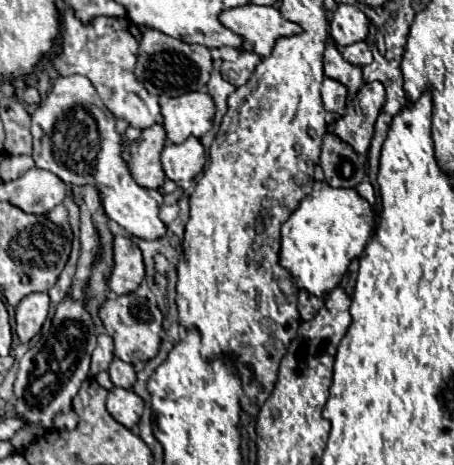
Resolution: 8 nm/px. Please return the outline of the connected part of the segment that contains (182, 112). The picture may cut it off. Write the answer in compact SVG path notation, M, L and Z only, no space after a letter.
M183 93L161 105L163 127L171 143L183 143L187 137L203 137L215 115L215 103L207 93Z

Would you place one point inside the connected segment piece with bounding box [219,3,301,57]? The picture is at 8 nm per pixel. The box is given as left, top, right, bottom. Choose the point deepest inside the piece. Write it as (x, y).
(260, 27)

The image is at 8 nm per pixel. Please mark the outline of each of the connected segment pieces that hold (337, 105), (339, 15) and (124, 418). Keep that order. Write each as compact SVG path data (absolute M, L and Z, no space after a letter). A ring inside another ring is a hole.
M325 77L323 89L321 89L321 97L323 97L325 111L343 113L343 111L345 111L345 103L347 103L347 87L341 85L341 83L335 81L335 79Z
M339 5L329 23L331 37L339 47L363 41L369 31L369 19L355 5Z
M113 387L109 391L109 397L107 397L107 411L111 413L111 417L117 423L131 429L139 421L141 413L143 413L143 401L141 401L141 397L137 397L129 389Z

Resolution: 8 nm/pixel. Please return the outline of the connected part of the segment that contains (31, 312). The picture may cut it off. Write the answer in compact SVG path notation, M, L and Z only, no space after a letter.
M29 293L23 297L23 301L17 305L17 335L21 343L29 343L43 327L47 313L49 313L49 295L47 293Z

